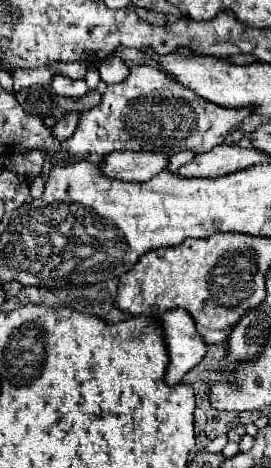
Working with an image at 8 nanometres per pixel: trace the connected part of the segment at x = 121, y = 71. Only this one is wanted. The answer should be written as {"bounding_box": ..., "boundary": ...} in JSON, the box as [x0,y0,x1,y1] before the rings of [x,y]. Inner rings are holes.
{"bounding_box":[99,56,129,84],"boundary":[[[111,56],[105,62],[101,62],[99,66],[99,76],[105,84],[117,84],[123,82],[129,74],[129,68],[123,64],[123,60],[119,56]]]}

